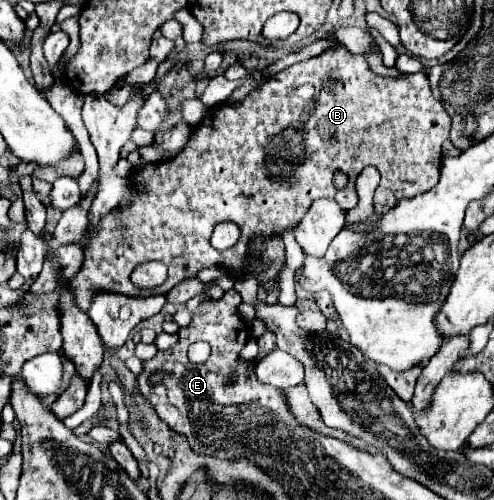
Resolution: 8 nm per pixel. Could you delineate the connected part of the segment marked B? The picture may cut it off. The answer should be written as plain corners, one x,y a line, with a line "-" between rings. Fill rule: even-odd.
338,47
334,51
326,51
322,53
320,57
314,57
314,59
308,59
308,61
302,61
302,63
296,63
292,67
286,67
284,71
276,73
274,77
270,77
256,93
248,95
244,101
240,103
220,103
216,107
210,107
206,111
206,117
192,129
190,133
190,139
188,143
184,145
184,149
174,155
172,159
168,161
158,161
158,163
148,163
146,167
138,167
138,171
134,171
128,179
130,179
130,187
134,189
134,197
130,201
130,205
126,207
116,207
112,209
106,217
100,219
100,223
94,227
94,231
90,231
90,241
84,245
84,263
80,267
80,271
76,273
76,277
72,277
68,281
70,285
70,291
74,293
74,301
76,305
88,313
90,311
90,303
94,299
94,295
98,293
122,293
122,295
128,295
128,297
150,297
150,295
166,295
178,281
182,281
184,277
194,277
200,269
204,267
222,267
230,273
232,279
238,279
240,275
244,275
252,263
250,263
250,255
252,255
252,249
250,249
250,243
256,241
256,237
262,237
262,239
272,239
272,237
280,237
284,231
292,231
298,227
298,223
302,221
302,217
306,215
306,211
310,209
310,205
316,201
316,199
336,199
336,203
344,209
344,211
350,211
352,207
356,207
358,203
358,197
356,197
356,191
354,191
354,181
356,177
360,175
360,171
368,165
374,165
382,179
380,179
380,185
374,193
374,209
378,215
384,215
388,213
392,207
396,207
396,203
400,199
408,199
408,197
414,197
414,195
420,195
428,189
432,189
436,183
438,183
438,171
440,171
440,161
442,161
442,143
449,139
450,134
450,115
446,113
446,109
442,107
442,103
438,103
438,99
434,99
432,91
430,91
430,83
426,79
424,73
414,73
414,75
402,75
402,77
380,77
376,73
372,73
364,61
364,57
360,55
352,55
348,53
344,47
-
336,171
342,171
348,175
348,185
344,189
336,189
334,187
334,173
-
222,221
232,221
232,223
240,223
240,243
236,243
232,249
220,253
216,251
212,245
210,245
210,235
214,231
214,227
-
142,261
164,261
164,265
168,267
168,279
164,281
164,285
160,287
154,287
154,289
140,289
136,285
132,285
130,281
130,273
132,269
142,263

